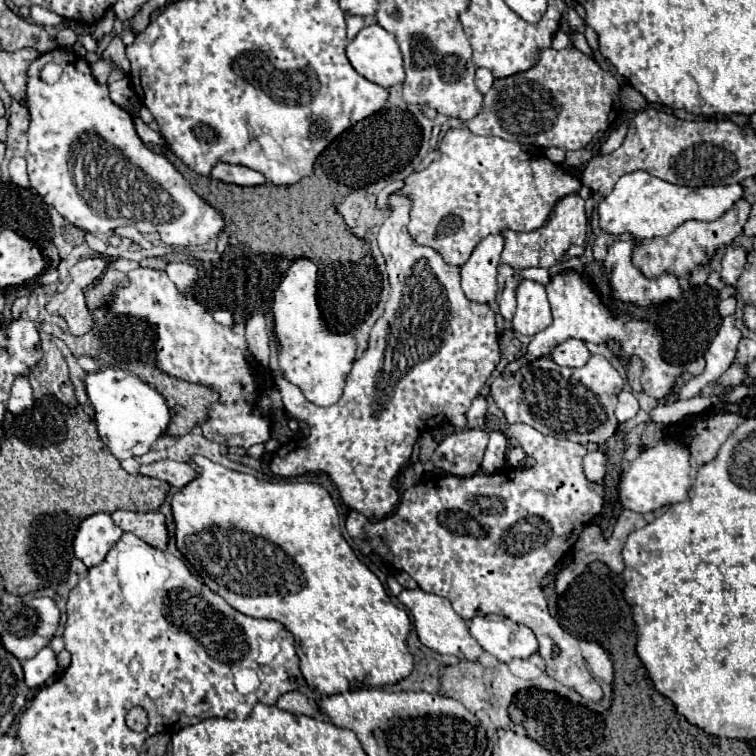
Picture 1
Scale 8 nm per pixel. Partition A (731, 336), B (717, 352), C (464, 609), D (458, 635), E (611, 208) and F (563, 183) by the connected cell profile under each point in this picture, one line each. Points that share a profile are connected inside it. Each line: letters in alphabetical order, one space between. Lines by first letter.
A B
C
D
E
F

